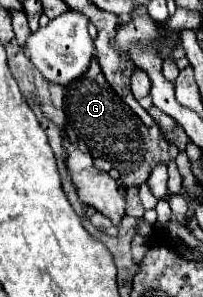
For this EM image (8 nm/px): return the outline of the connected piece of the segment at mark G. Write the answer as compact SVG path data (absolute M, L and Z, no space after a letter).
M92 61L90 71L82 79L64 87L64 115L66 115L66 133L72 139L78 139L86 145L94 159L106 159L120 173L122 187L138 187L148 179L152 165L158 161L168 163L178 155L178 147L170 143L158 127L146 127L136 113L112 91L106 83L100 67Z

